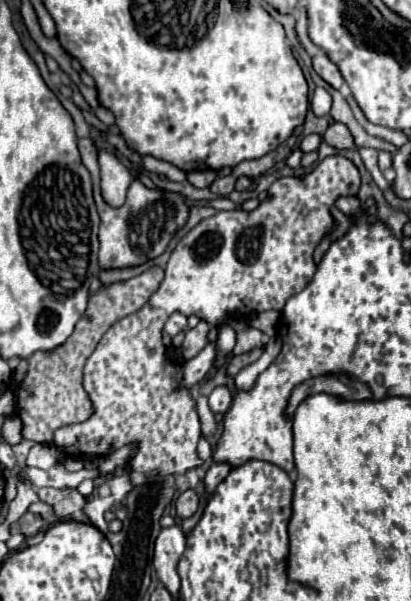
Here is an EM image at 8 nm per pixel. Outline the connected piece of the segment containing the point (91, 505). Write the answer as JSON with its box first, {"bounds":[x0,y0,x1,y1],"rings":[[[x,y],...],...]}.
{"bounds":[84,492,108,532],"rings":[[[94,492],[94,500],[86,504],[84,512],[88,514],[88,518],[94,526],[98,526],[102,532],[108,532],[108,522],[104,520],[104,510],[108,510],[108,508],[104,508],[104,506],[106,506],[106,502],[102,502],[102,496],[98,496]]]}

